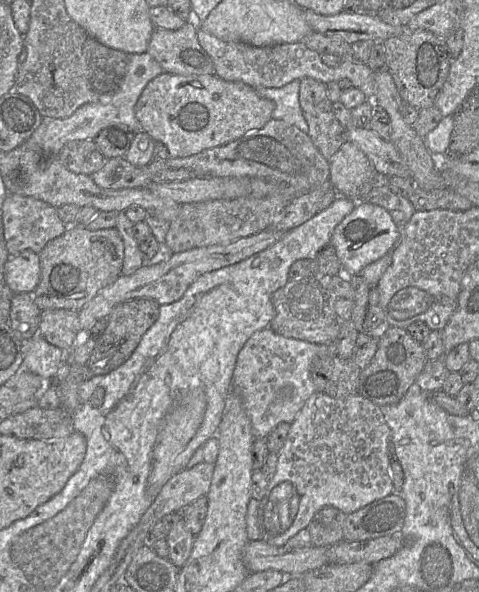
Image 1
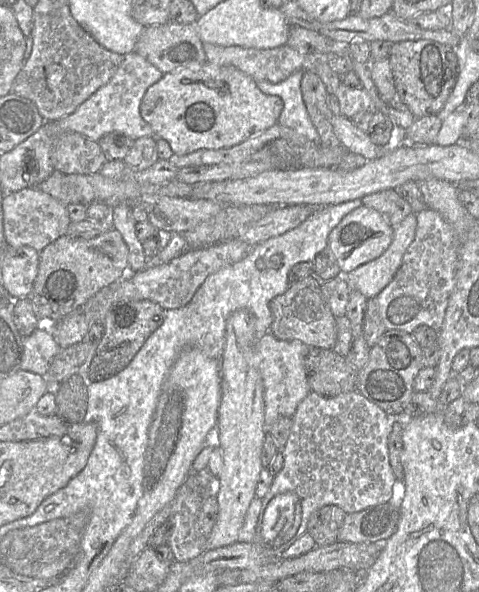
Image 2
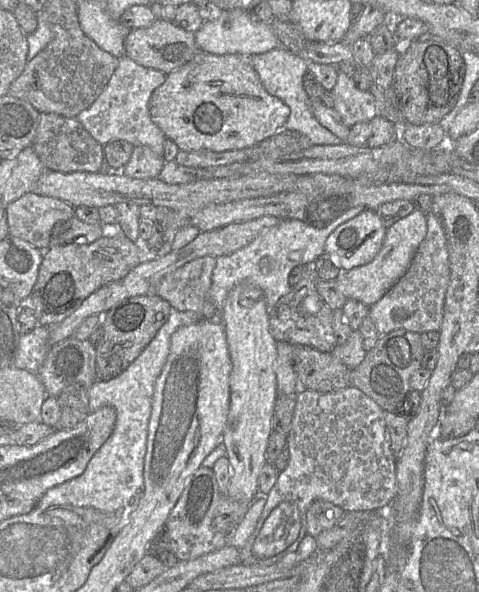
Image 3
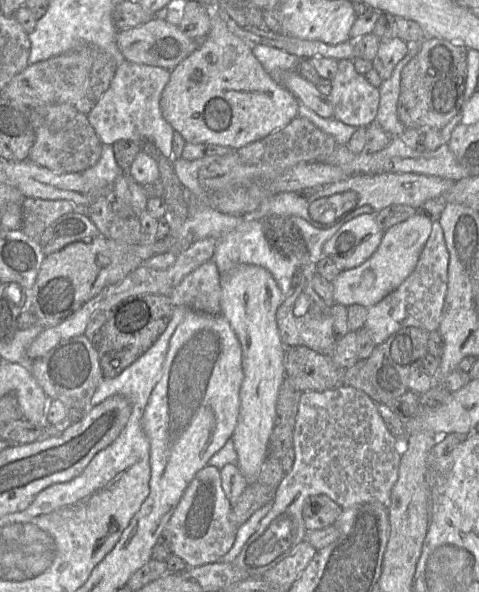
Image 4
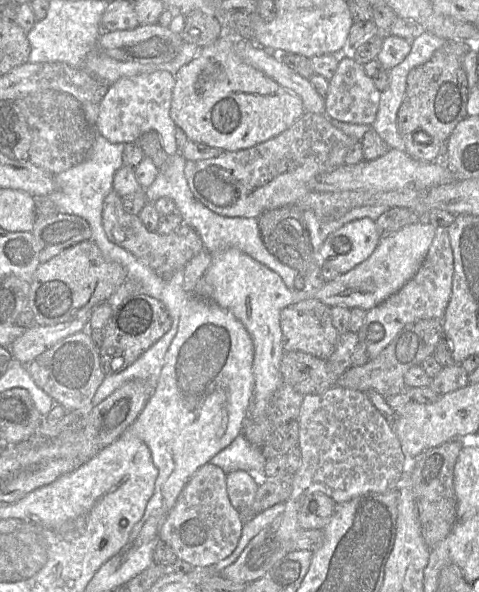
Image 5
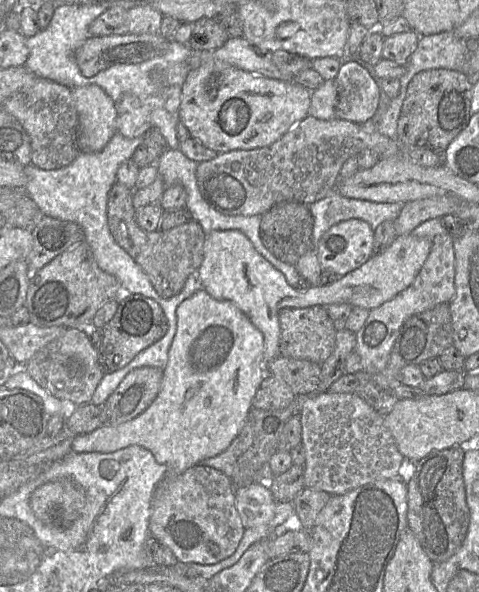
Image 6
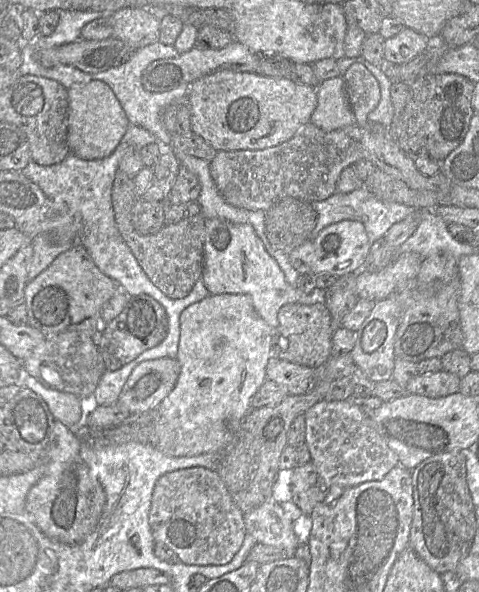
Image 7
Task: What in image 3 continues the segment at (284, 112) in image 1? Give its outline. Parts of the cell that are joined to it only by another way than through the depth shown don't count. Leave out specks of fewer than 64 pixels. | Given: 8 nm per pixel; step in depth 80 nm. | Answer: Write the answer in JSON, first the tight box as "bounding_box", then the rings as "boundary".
{"bounding_box":[251,48,344,145],"boundary":[[[275,48],[265,53],[255,54],[251,56],[251,59],[265,90],[290,108],[289,117],[284,125],[285,129],[306,135],[313,145],[334,145],[344,142],[321,125],[310,109],[310,99],[303,87],[303,77],[308,70],[307,61],[284,48]]]}

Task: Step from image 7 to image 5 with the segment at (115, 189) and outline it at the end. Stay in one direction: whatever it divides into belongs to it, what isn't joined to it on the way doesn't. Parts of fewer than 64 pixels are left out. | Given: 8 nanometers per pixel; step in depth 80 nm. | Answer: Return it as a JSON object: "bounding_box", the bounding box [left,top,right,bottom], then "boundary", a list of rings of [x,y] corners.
{"bounding_box":[102,190,204,279],"boundary":[[[111,190],[103,201],[102,225],[111,242],[131,252],[163,279],[170,279],[183,271],[187,263],[204,249],[198,233],[186,224],[182,224],[167,235],[156,231],[149,232],[138,215],[129,214],[124,210],[122,197],[114,190]]]}

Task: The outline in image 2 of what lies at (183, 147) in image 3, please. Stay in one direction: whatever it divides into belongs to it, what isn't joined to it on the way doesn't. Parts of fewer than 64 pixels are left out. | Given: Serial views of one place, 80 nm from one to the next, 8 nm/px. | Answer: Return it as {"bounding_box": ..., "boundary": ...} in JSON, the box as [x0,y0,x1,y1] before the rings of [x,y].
{"bounding_box":[140,62,282,155],"boundary":[[[208,62],[198,67],[182,68],[164,74],[146,90],[140,103],[141,117],[150,125],[156,138],[169,143],[175,155],[237,145],[278,123],[282,109],[282,99],[264,94],[248,74],[234,66],[219,66]]]}

